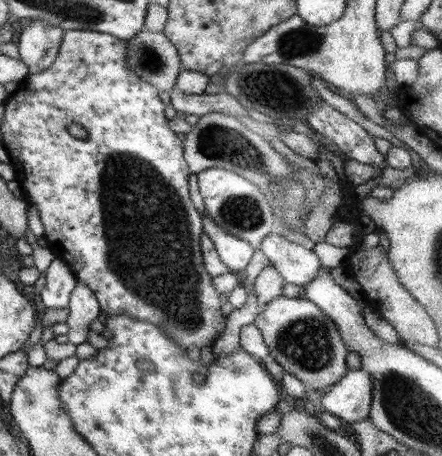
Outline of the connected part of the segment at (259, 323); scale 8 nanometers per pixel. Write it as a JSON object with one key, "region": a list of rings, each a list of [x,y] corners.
{"region":[[[281,294],[276,298],[272,298],[266,306],[261,308],[261,311],[254,318],[253,324],[260,331],[262,340],[268,347],[268,355],[274,359],[278,366],[282,367],[282,372],[292,374],[292,376],[298,378],[301,383],[305,384],[307,389],[311,390],[313,386],[314,388],[320,388],[320,386],[330,387],[345,375],[347,369],[344,358],[349,353],[348,347],[342,341],[334,322],[312,302],[300,299],[300,297],[288,298]]]}

